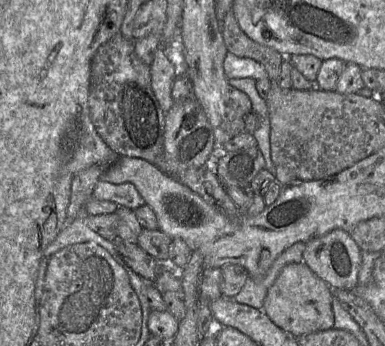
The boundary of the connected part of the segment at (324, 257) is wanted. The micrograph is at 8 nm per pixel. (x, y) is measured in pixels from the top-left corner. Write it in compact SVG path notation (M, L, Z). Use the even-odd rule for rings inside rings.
M334 229L307 242L302 262L333 290L352 290L358 282L361 249L350 232Z

